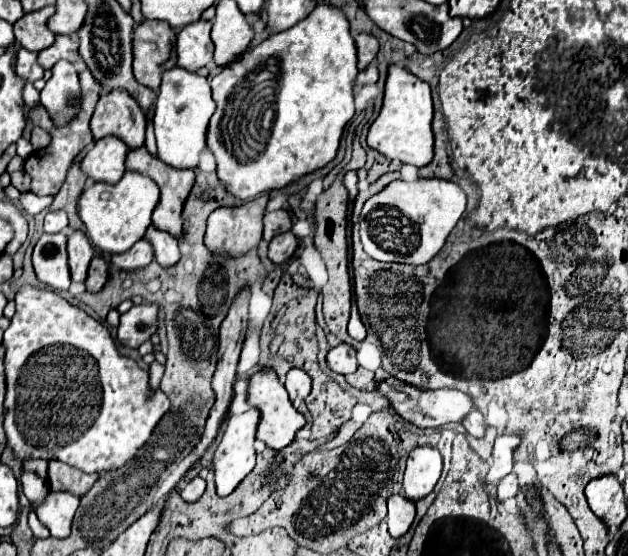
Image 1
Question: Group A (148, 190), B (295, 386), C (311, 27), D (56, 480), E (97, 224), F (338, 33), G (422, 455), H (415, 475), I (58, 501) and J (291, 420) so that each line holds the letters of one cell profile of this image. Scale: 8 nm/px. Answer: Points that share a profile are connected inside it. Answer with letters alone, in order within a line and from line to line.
A E
B
C F
D
G H
I
J

